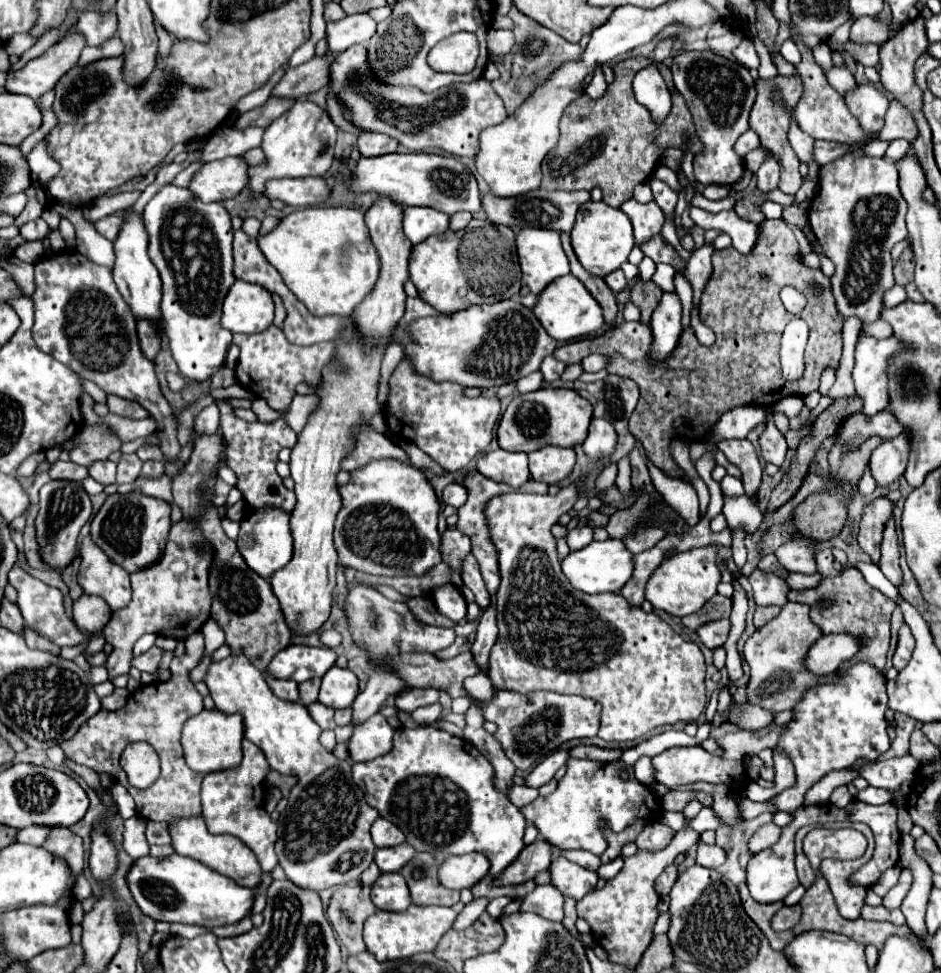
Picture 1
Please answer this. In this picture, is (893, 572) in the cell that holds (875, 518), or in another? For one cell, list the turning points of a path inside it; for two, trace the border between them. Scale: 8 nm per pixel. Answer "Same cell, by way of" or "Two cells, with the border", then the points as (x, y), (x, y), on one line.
Two cells, with the border (877, 564), (879, 563), (881, 557), (881, 544), (883, 541), (884, 529), (887, 527), (887, 522), (891, 518), (893, 518)

